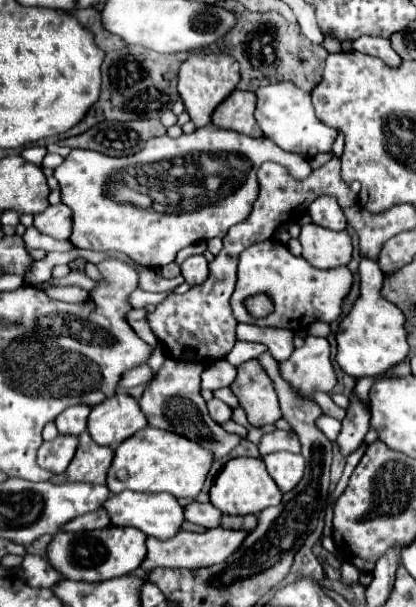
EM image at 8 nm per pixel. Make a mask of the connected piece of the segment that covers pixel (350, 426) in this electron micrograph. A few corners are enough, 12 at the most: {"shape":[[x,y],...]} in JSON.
{"shape":[[351,393],[335,443],[349,457],[369,431],[369,411]]}

